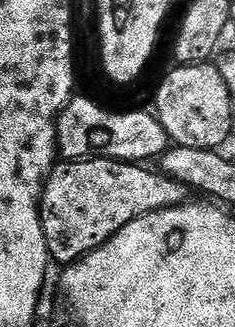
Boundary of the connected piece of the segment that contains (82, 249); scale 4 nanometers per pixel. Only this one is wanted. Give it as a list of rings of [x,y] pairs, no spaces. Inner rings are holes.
[[[78,159],[60,161],[53,166],[40,194],[40,220],[46,237],[51,262],[71,265],[98,250],[110,241],[130,221],[146,217],[155,211],[180,207],[189,202],[190,189],[159,169],[147,171],[147,166],[138,163],[119,163],[117,159]]]

